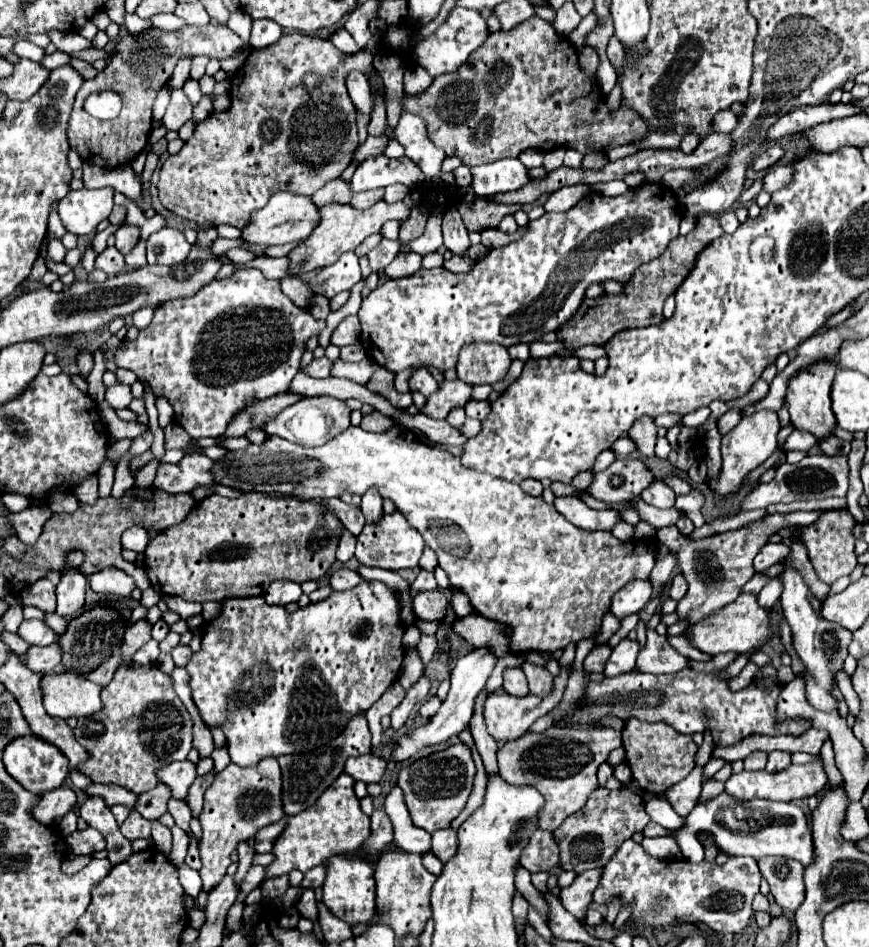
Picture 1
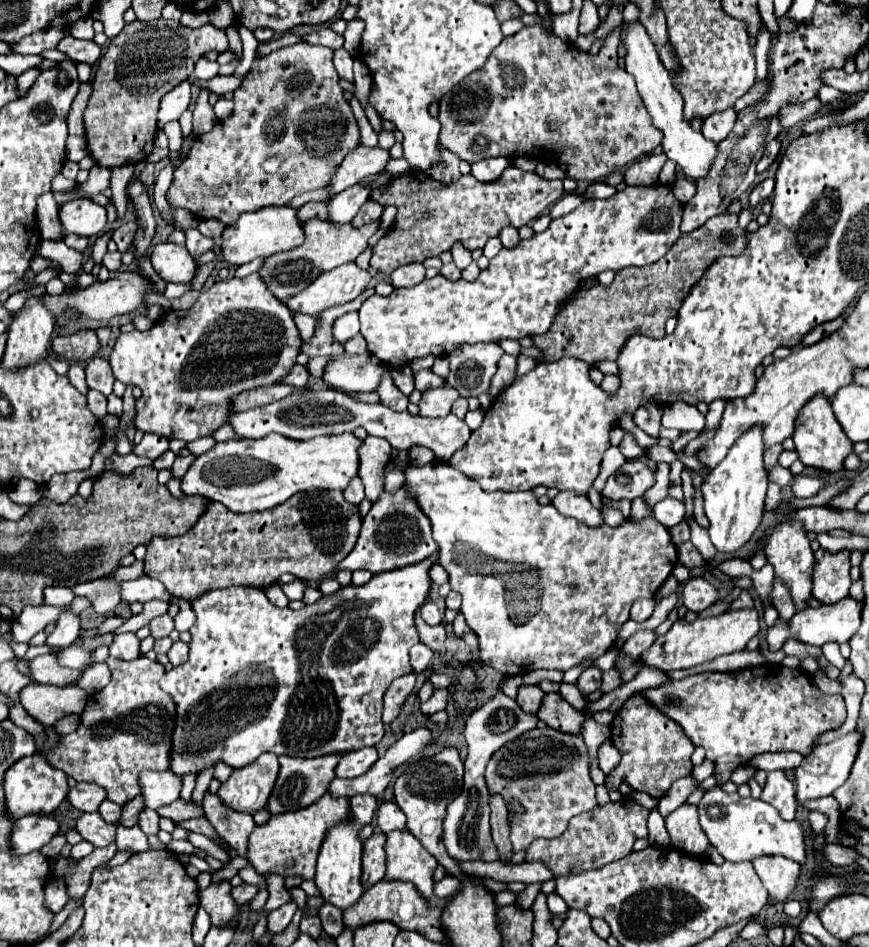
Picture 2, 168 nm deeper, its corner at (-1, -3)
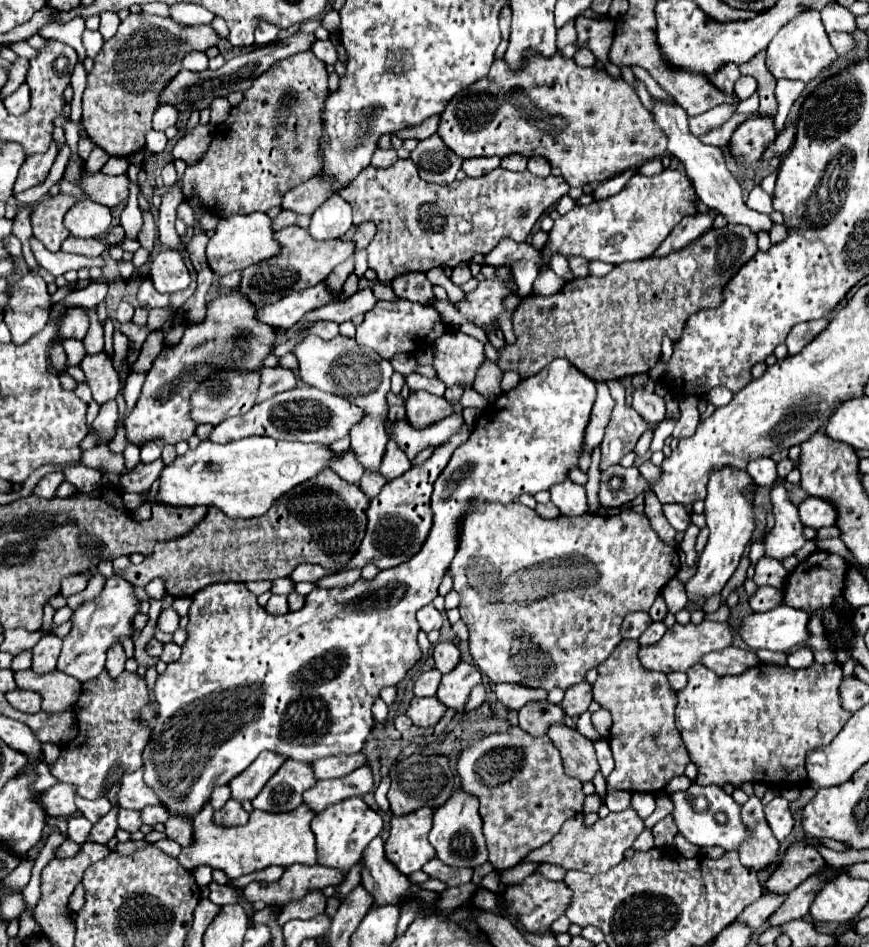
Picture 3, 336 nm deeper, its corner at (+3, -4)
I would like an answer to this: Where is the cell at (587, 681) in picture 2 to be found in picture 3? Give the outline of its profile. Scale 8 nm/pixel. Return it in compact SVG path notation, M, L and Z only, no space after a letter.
M582 682L582 684L574 684L574 688L566 690L560 706L566 712L566 716L572 718L572 716L580 716L582 712L586 712L590 702L592 702L592 686L588 682Z

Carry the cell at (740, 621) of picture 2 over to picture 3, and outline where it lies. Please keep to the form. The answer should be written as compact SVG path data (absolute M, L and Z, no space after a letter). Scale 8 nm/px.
M700 622L700 624L686 624L686 626L680 626L680 624L674 624L672 628L668 628L666 636L654 644L654 646L642 646L640 652L638 652L638 658L640 658L640 664L646 668L646 670L656 670L656 672L686 672L690 666L698 664L700 658L708 652L716 652L716 650L722 650L726 646L732 644L732 628L726 624L726 622Z

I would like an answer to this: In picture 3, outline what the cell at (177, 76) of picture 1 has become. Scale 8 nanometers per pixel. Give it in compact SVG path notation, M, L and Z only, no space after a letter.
M162 104L154 112L154 122L152 122L154 126L152 128L164 132L168 126L174 126L176 120L178 120L178 110L174 106L170 106L170 104Z

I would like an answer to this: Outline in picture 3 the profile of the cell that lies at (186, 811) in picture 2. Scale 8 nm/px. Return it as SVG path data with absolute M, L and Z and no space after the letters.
M150 806L150 808L142 808L140 810L140 816L142 816L142 822L148 824L148 826L154 826L158 822L166 822L168 820L168 812L164 806Z

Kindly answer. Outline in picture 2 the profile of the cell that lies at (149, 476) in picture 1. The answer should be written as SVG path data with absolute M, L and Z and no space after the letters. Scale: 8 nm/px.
M114 453L106 462L105 470L114 470L118 471L118 473L122 473L122 475L128 475L128 473L130 473L132 469L136 469L136 467L151 465L152 461L150 459L138 457L138 455L134 455L134 453L128 453L128 455L124 455L124 457L120 457L118 453Z

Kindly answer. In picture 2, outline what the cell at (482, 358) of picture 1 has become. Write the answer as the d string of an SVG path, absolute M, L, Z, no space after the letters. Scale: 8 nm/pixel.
M498 343L462 345L450 355L450 375L446 383L458 389L462 397L478 397L488 391L502 355L504 351Z

